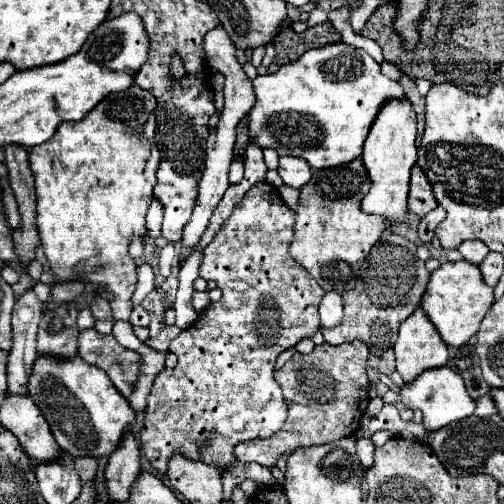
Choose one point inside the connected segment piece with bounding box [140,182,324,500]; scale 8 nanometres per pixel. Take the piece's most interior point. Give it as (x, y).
(222, 392)

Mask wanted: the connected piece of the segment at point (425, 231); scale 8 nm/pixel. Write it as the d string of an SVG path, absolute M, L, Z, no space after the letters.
M438 206L436 210L432 210L430 214L426 214L426 216L422 218L420 228L418 228L418 236L420 236L420 240L422 240L424 244L428 244L428 242L432 240L436 226L438 226L444 218L446 218L446 210L444 210L442 206Z

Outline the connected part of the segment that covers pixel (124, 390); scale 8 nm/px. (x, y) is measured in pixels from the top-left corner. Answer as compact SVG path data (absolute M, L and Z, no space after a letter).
M94 328L82 330L78 336L78 356L102 368L122 396L130 396L134 378L140 370L136 352L120 346L112 334L100 334Z

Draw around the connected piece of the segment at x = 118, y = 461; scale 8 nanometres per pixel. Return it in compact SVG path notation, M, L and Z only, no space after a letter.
M126 430L122 442L110 454L110 462L106 466L106 486L110 492L110 500L126 500L138 472L140 472L140 448L134 434Z

